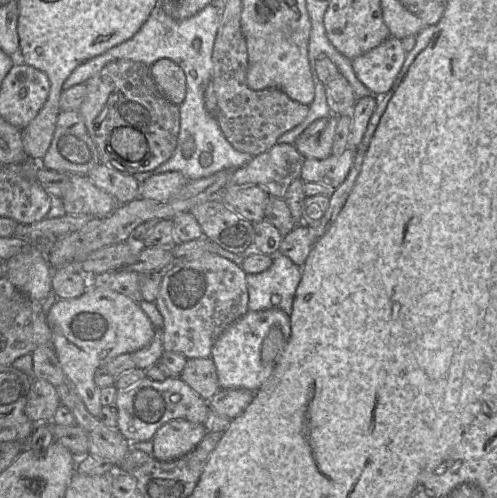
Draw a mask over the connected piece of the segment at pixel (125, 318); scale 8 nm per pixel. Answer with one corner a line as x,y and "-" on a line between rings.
90,289
75,299
59,299
47,313
52,346
59,363
73,383
87,410
99,417
101,389
95,383
97,369
122,354
132,354
154,337
155,326
141,303
111,289

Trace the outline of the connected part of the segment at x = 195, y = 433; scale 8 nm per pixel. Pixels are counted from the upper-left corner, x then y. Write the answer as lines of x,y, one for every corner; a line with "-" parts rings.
183,419
169,421
152,439
153,457
159,461
180,459
195,449
206,433
204,424

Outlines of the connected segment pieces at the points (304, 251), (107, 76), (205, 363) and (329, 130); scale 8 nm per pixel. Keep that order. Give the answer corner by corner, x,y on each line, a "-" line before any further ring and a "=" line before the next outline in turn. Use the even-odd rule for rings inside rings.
298,224
283,236
278,253
285,255
300,268
307,259
316,241
314,228
=
115,60
105,65
85,84
87,95
78,111
98,148
101,163
134,175
151,171
171,158
180,132
180,107
163,95
151,74
150,66
132,60
-
125,126
141,131
147,139
148,152
140,161
131,162
123,158
122,163
111,155
113,134
117,128
=
211,357
188,359
180,378
205,401
221,390
217,369
=
331,114
321,131
310,136
299,135
294,145
305,158
325,159
332,154
337,124
338,117

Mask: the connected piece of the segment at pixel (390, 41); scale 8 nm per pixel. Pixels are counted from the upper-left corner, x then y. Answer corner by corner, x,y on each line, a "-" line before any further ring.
390,35
375,48
354,58
352,66
373,95
383,95
391,89
406,55
402,40

